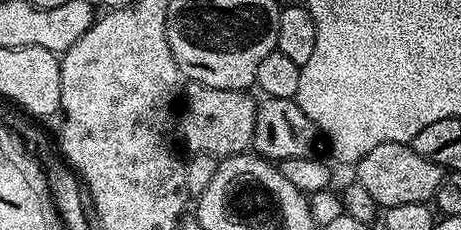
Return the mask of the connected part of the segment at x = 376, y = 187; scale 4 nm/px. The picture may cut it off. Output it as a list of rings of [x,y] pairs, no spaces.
[[[386,143],[377,145],[377,149],[369,149],[369,153],[365,153],[365,157],[354,164],[353,171],[354,178],[383,209],[393,205],[430,204],[445,174],[444,168],[421,157],[421,153],[406,143]]]

